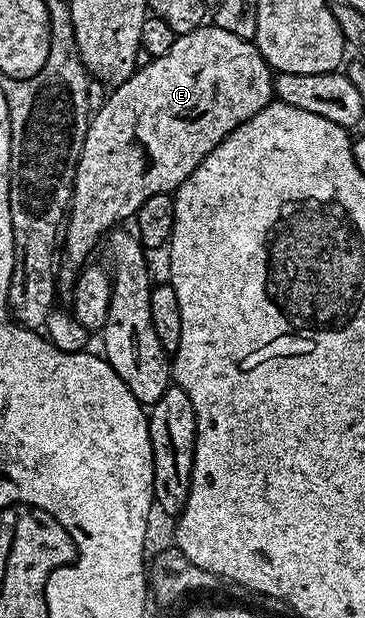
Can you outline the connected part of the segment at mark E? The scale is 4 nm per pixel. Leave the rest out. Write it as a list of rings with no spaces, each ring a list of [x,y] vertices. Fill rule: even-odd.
[[[204,26],[202,28],[194,28],[191,32],[185,32],[176,35],[173,46],[169,46],[169,54],[161,54],[160,56],[148,59],[148,64],[140,67],[136,72],[125,81],[124,84],[114,85],[113,91],[108,95],[105,106],[101,106],[99,112],[94,113],[90,117],[88,133],[85,134],[85,146],[81,150],[81,158],[77,162],[77,174],[75,175],[75,188],[71,192],[71,206],[69,215],[65,220],[65,235],[63,240],[63,256],[67,259],[67,264],[71,268],[59,268],[57,272],[60,281],[74,281],[76,270],[84,267],[88,263],[91,251],[95,248],[95,243],[102,241],[122,220],[130,221],[134,217],[135,212],[141,206],[141,202],[146,202],[149,198],[153,198],[153,194],[161,194],[162,192],[174,193],[175,189],[185,182],[185,178],[189,178],[193,174],[193,170],[197,170],[197,166],[210,154],[218,144],[227,137],[233,130],[237,130],[237,126],[241,126],[249,118],[253,118],[253,114],[260,112],[266,104],[272,103],[273,100],[273,69],[258,48],[250,40],[242,40],[236,38],[233,34],[227,33],[214,26]]]

